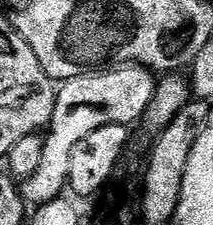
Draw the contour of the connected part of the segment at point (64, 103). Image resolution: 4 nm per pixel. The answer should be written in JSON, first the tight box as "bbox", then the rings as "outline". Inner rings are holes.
{"bbox":[20,63,155,205],"outline":[[[131,63],[65,81],[54,97],[54,113],[44,136],[44,162],[40,162],[40,170],[36,170],[36,174],[25,177],[20,184],[27,205],[47,204],[67,191],[68,162],[80,138],[88,138],[88,134],[92,134],[92,130],[100,130],[100,126],[134,126],[137,120],[139,123],[152,102],[155,83],[155,73],[149,68]]]}

